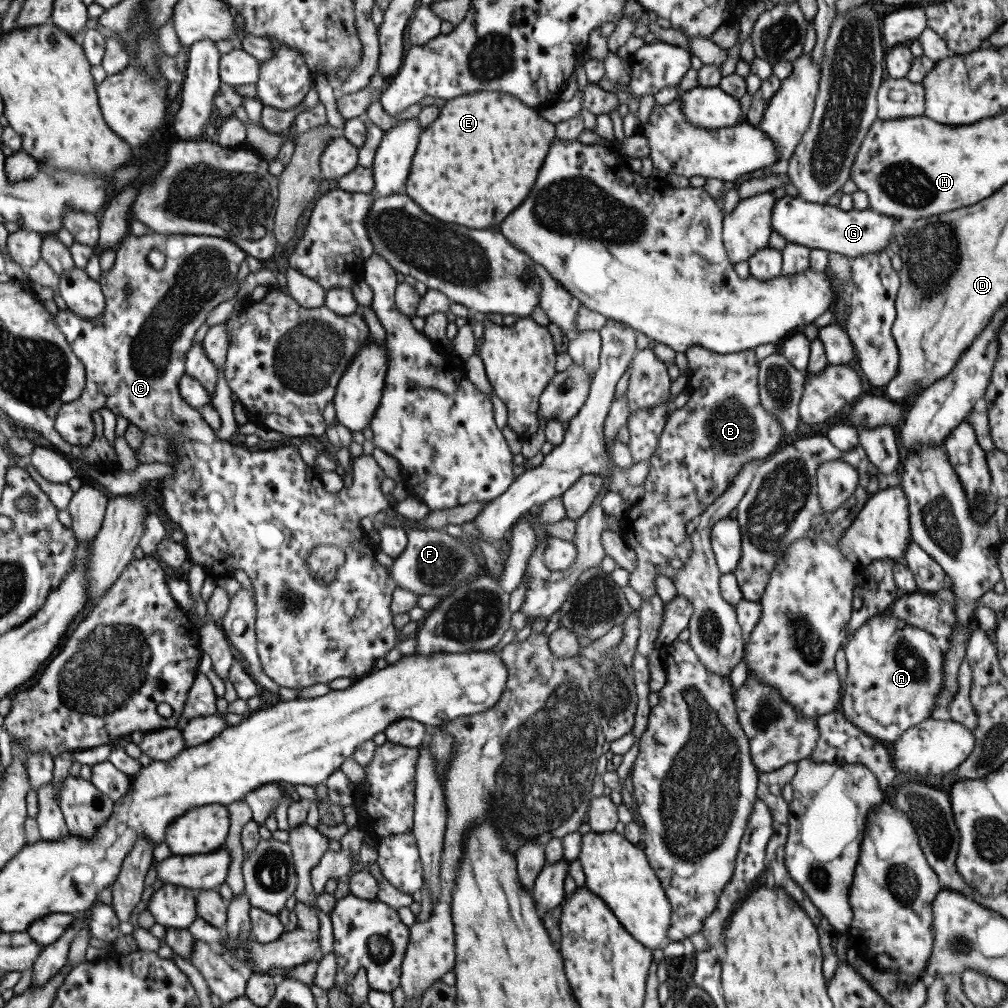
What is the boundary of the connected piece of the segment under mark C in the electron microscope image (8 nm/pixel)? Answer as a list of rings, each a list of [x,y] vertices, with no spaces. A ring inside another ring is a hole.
[[[147,232],[141,236],[125,235],[115,246],[115,258],[113,266],[110,270],[101,271],[98,283],[100,290],[104,296],[103,312],[101,312],[97,320],[90,318],[81,318],[76,314],[67,310],[57,311],[54,316],[55,324],[64,339],[67,341],[69,348],[73,354],[81,361],[84,366],[85,380],[84,390],[74,400],[68,403],[63,403],[59,407],[59,411],[55,416],[53,429],[65,440],[73,446],[87,446],[92,440],[91,412],[99,410],[99,408],[108,408],[113,415],[119,415],[125,418],[128,425],[142,430],[144,435],[163,435],[169,436],[171,442],[169,447],[175,451],[175,455],[179,457],[177,464],[172,466],[173,471],[171,476],[159,479],[156,484],[161,492],[161,502],[165,514],[169,516],[169,520],[173,524],[177,524],[182,529],[183,538],[182,544],[188,553],[191,562],[202,566],[206,574],[216,578],[219,582],[230,576],[235,569],[243,570],[248,576],[253,592],[253,598],[256,608],[256,617],[254,620],[254,637],[256,638],[256,653],[258,654],[262,671],[274,681],[278,686],[285,688],[300,689],[312,684],[328,684],[334,678],[345,678],[345,676],[357,679],[365,674],[368,674],[369,667],[373,666],[376,660],[384,658],[385,654],[395,646],[396,628],[392,623],[393,614],[389,610],[389,603],[393,589],[396,587],[393,579],[388,573],[389,568],[380,566],[374,558],[374,544],[371,541],[368,532],[360,527],[360,520],[363,517],[377,514],[380,510],[387,508],[392,501],[381,493],[381,480],[384,475],[379,466],[371,455],[360,455],[357,458],[351,457],[351,486],[342,488],[339,492],[325,492],[319,472],[313,467],[304,464],[297,453],[297,448],[293,446],[277,447],[275,449],[270,446],[261,445],[255,449],[245,448],[235,441],[219,440],[214,431],[209,428],[205,420],[200,416],[199,409],[191,408],[179,396],[177,383],[184,375],[184,356],[192,344],[192,338],[198,326],[201,326],[205,320],[205,315],[209,314],[212,308],[215,308],[219,302],[229,300],[234,296],[237,290],[235,284],[235,276],[237,268],[243,258],[243,252],[236,244],[229,240],[222,239],[216,236],[195,236],[190,234],[157,234],[156,232]],[[150,250],[159,250],[165,256],[165,264],[162,269],[155,270],[151,264],[147,262],[147,253]]]

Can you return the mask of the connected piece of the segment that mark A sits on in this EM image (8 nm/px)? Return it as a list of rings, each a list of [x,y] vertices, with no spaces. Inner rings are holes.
[[[888,611],[868,618],[845,640],[843,652],[846,660],[845,690],[840,698],[838,710],[867,736],[883,744],[893,742],[904,730],[930,717],[935,697],[941,691],[944,670],[943,647],[928,632],[909,626],[905,621],[891,616]]]

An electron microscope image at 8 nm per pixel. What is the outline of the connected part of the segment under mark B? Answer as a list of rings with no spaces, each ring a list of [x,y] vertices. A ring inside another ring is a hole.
[[[691,347],[687,348],[684,355],[687,360],[686,373],[688,375],[688,382],[686,391],[689,399],[684,407],[673,410],[673,412],[666,417],[663,431],[661,435],[659,435],[656,451],[653,452],[653,455],[649,458],[650,464],[644,481],[645,494],[643,494],[642,499],[639,499],[633,505],[630,504],[629,508],[620,517],[621,528],[619,528],[618,532],[621,535],[621,540],[623,540],[627,546],[630,546],[631,550],[635,551],[635,559],[637,559],[635,560],[635,570],[628,574],[628,585],[640,595],[640,598],[649,598],[656,594],[654,578],[657,574],[661,573],[669,579],[674,578],[676,570],[681,569],[681,565],[685,565],[685,561],[689,559],[692,544],[690,535],[685,533],[685,524],[689,521],[695,522],[695,518],[699,517],[700,513],[709,507],[710,504],[731,485],[731,481],[735,479],[735,475],[737,475],[737,472],[740,472],[745,463],[755,460],[762,461],[772,456],[773,453],[775,453],[775,448],[777,449],[777,446],[779,446],[781,435],[783,435],[779,422],[775,420],[775,417],[769,416],[767,410],[761,406],[758,391],[758,361],[753,353],[753,349],[722,355],[708,351],[703,347]]]

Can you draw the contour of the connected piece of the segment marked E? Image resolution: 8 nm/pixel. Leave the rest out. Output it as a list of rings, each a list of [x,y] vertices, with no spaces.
[[[479,90],[446,100],[439,116],[420,132],[403,193],[421,206],[423,212],[443,222],[479,230],[499,224],[531,190],[549,142],[554,139],[554,128],[553,123],[539,115],[538,109],[527,108],[505,92]]]

